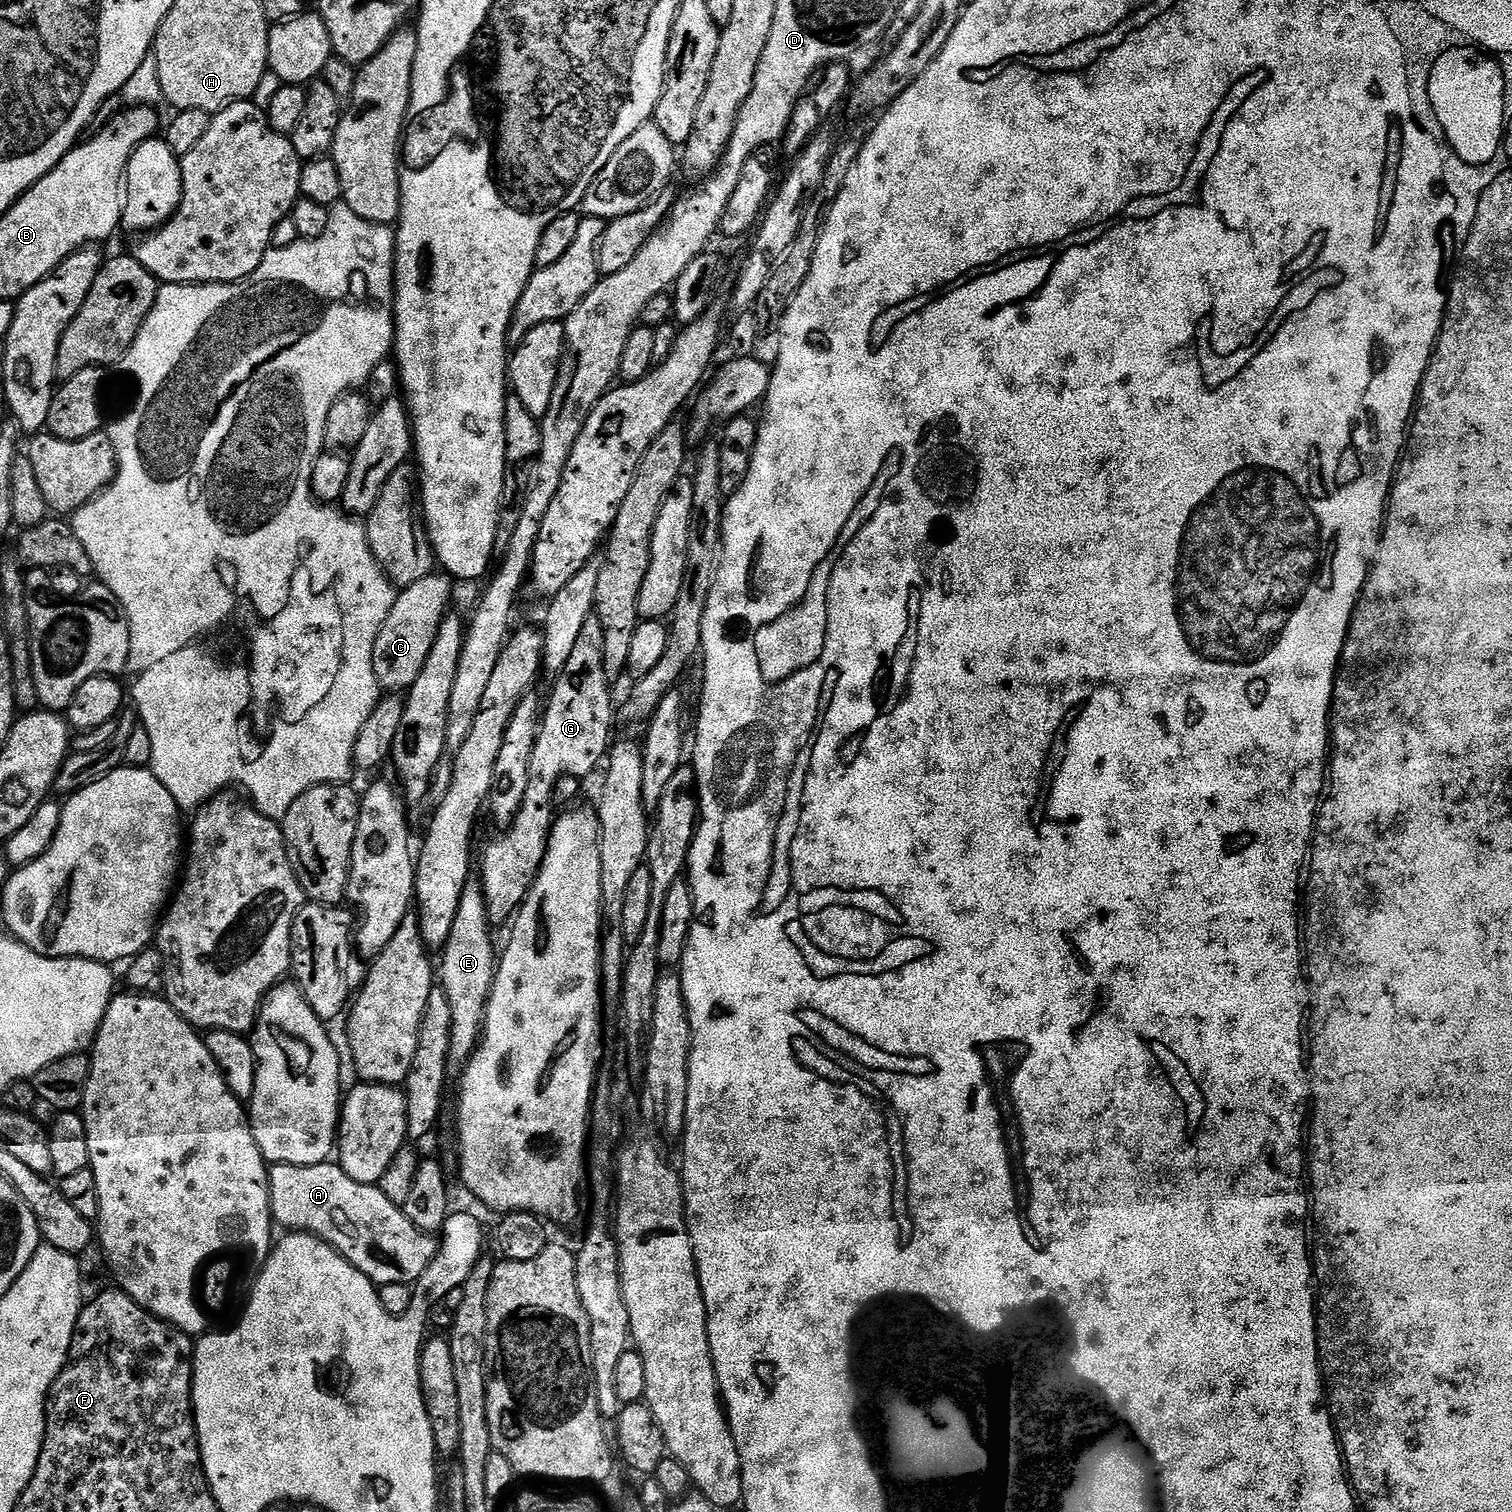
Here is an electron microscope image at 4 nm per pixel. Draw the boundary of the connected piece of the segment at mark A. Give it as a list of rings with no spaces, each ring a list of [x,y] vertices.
[[[325,1162],[322,1164],[272,1164],[268,1170],[268,1185],[270,1186],[270,1202],[272,1203],[272,1218],[277,1225],[280,1224],[284,1230],[299,1230],[304,1234],[311,1234],[320,1237],[328,1244],[332,1245],[340,1255],[344,1256],[350,1261],[350,1263],[358,1270],[362,1270],[362,1274],[366,1274],[372,1279],[373,1284],[377,1286],[390,1284],[390,1283],[402,1283],[409,1286],[415,1285],[419,1280],[420,1275],[428,1269],[430,1262],[438,1254],[438,1240],[435,1235],[422,1231],[421,1228],[416,1228],[414,1222],[410,1222],[410,1218],[404,1213],[403,1207],[399,1204],[395,1204],[386,1198],[386,1194],[379,1186],[375,1184],[363,1184],[358,1182],[354,1178],[350,1178],[350,1174],[346,1174],[344,1169],[340,1167],[336,1162]]]

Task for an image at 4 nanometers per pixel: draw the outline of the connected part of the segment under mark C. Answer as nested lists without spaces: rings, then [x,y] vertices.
[[[433,574],[418,578],[418,582],[397,595],[394,606],[390,614],[386,614],[386,622],[382,622],[382,630],[378,630],[378,638],[374,642],[374,674],[381,689],[392,694],[403,693],[412,687],[418,674],[422,674],[422,666],[438,634],[438,626],[442,626],[445,616],[450,612],[448,603],[452,600],[451,583],[453,581],[447,575]]]

